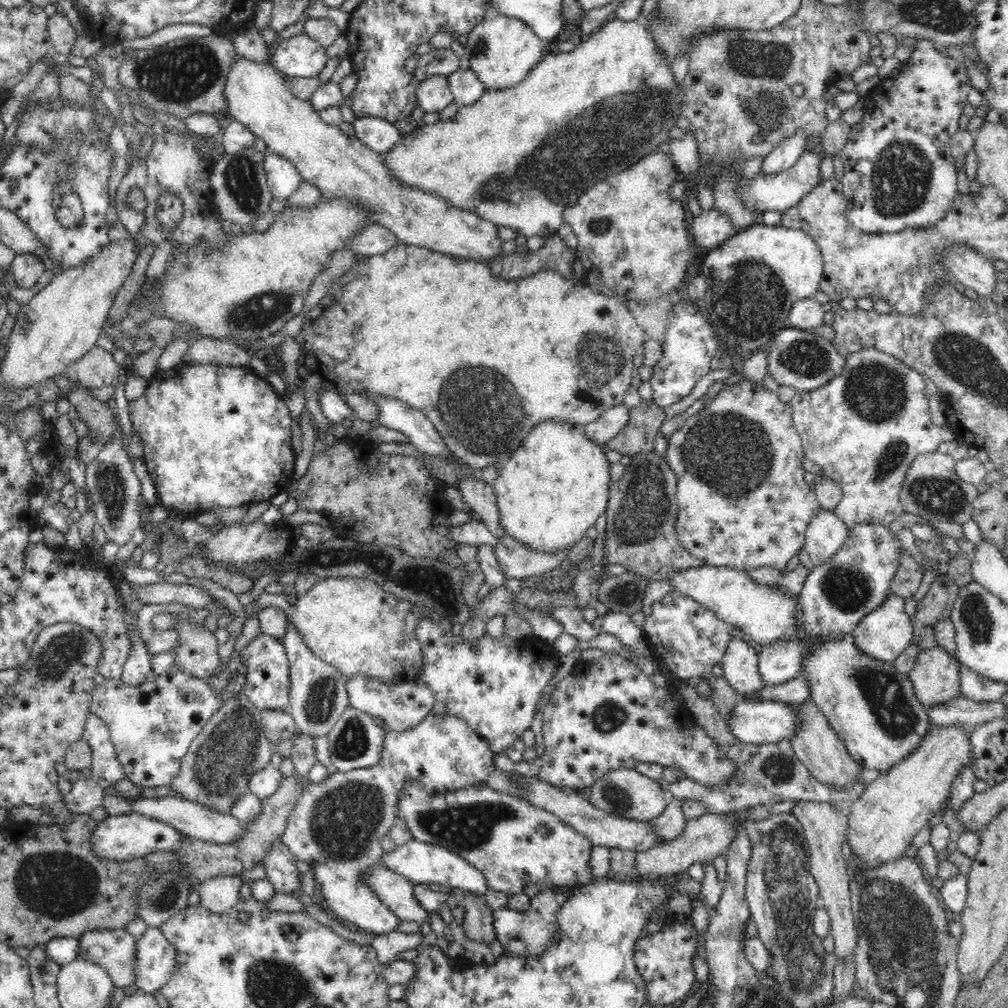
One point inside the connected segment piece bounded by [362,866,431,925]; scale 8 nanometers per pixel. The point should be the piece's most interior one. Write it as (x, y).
(395, 891)

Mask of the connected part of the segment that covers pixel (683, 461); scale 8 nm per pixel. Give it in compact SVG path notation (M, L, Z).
M743 378L736 384L724 385L716 398L706 403L696 415L680 421L678 430L669 437L665 460L677 476L676 498L679 509L675 529L683 547L700 562L701 566L726 567L748 572L754 568L772 566L785 571L787 562L799 554L798 550L804 548L807 526L823 508L817 501L815 489L804 478L805 470L802 462L804 462L805 454L801 436L793 426L792 414L793 408L790 403L780 400L777 392L770 391L764 383L756 383Z

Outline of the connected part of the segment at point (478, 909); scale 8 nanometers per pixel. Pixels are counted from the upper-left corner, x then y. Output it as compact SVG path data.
M465 891L465 897L461 904L465 908L465 917L461 924L464 936L468 940L484 942L490 946L495 939L494 919L493 911L486 905L484 896Z

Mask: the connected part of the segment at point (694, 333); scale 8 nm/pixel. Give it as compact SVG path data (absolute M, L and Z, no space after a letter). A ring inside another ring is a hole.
M686 298L671 309L664 338L663 358L659 364L652 367L649 380L653 388L652 399L660 408L668 408L680 402L684 396L688 396L696 382L710 372L712 358L721 348L716 333L703 311Z

